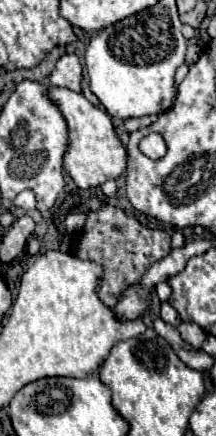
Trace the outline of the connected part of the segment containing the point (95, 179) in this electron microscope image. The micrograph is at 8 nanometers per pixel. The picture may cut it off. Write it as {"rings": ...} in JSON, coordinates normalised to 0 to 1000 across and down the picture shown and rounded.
{"rings":[[[241,200],[222,218],[259,227],[278,255],[315,278],[324,342],[296,360],[296,388],[324,397],[343,420],[370,433],[417,433],[417,429],[463,429],[500,411],[537,415],[546,406],[565,406],[593,383],[593,342],[565,333],[556,314],[537,310],[509,264],[481,250],[435,245],[380,213]]]}

